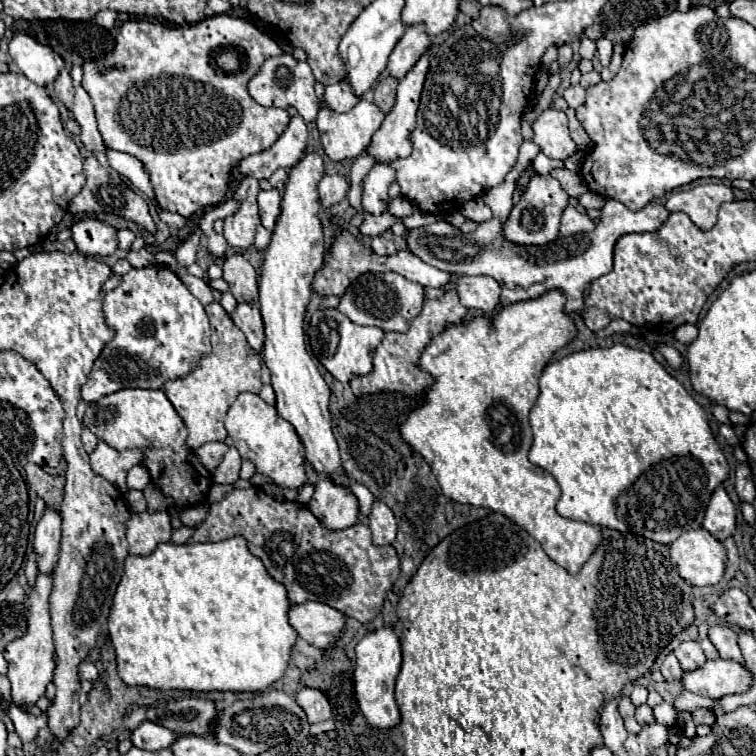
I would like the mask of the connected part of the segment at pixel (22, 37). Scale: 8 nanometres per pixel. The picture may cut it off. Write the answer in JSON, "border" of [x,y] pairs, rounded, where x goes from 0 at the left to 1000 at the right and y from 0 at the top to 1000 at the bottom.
{"border":[[[22,45],[12,58],[12,71],[25,93],[49,114],[67,114],[83,90],[83,77],[38,45]]]}

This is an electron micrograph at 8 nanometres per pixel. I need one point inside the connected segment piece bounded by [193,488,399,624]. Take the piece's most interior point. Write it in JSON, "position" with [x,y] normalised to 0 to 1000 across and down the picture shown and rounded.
{"position":[452,751]}

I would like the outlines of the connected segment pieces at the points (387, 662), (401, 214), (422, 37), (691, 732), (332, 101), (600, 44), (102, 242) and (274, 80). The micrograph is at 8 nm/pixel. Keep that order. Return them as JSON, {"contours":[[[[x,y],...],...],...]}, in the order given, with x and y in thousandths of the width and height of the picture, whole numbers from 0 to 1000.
{"contours":[[[[504,828],[483,839],[470,854],[470,918],[475,937],[493,963],[517,963],[530,955],[530,944],[522,929],[522,899],[530,884],[530,847],[522,831]]],[[[522,262],[522,265],[517,265],[515,267],[515,280],[522,286],[522,288],[538,288],[538,286],[544,286],[544,280],[546,280],[546,272],[544,272],[544,267],[538,265],[538,262]]],[[[549,32],[544,34],[536,48],[525,56],[520,71],[515,74],[515,85],[512,85],[512,95],[515,101],[530,106],[544,90],[546,85],[567,66],[570,61],[570,50],[562,42],[560,32]]],[[[903,940],[896,946],[896,958],[903,966],[903,970],[911,975],[917,976],[921,974],[921,959],[917,956],[914,943]]],[[[451,106],[440,114],[433,114],[430,116],[430,127],[427,127],[427,135],[430,140],[440,143],[443,148],[459,148],[464,146],[478,130],[464,119],[464,111],[459,106]]],[[[795,50],[788,54],[788,61],[794,83],[796,85],[796,87],[803,87],[807,83],[811,70],[811,57],[802,50]]],[[[110,288],[94,299],[94,317],[112,339],[144,339],[155,331],[155,304],[126,288]]],[[[374,71],[374,74],[351,79],[343,98],[337,103],[332,103],[332,108],[329,108],[329,124],[345,140],[353,140],[353,143],[366,140],[366,143],[380,146],[382,140],[388,140],[403,161],[414,161],[419,156],[419,146],[422,146],[422,132],[417,127],[414,111],[417,111],[417,103],[414,103],[409,85],[390,79],[385,71]]]]}

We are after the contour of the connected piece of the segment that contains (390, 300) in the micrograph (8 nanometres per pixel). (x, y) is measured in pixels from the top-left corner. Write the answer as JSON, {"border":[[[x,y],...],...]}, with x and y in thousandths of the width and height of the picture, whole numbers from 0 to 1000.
{"border":[[[485,360],[485,362],[478,362],[475,368],[470,368],[470,373],[464,373],[464,378],[456,384],[446,410],[454,413],[464,426],[478,429],[478,431],[499,431],[507,439],[517,439],[517,437],[538,439],[541,429],[560,407],[560,397],[562,397],[560,378],[541,373],[530,362],[525,362],[525,360],[509,360],[509,362]]]}

